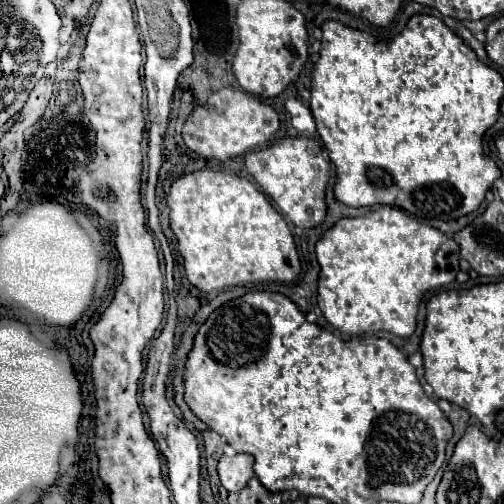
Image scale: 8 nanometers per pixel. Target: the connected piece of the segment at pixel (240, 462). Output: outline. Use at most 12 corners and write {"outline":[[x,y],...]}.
{"outline":[[248,453],[222,455],[218,475],[228,491],[242,491],[254,475]]}

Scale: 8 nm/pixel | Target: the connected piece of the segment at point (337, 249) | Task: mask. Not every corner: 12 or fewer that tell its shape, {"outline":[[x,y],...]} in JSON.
{"outline":[[398,207],[318,241],[318,305],[344,335],[416,331],[460,245]]}

